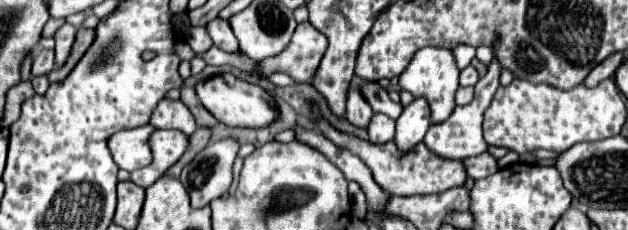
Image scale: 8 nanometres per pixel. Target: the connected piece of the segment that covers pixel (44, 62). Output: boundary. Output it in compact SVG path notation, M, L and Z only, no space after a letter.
M41 50L35 60L33 60L33 68L31 74L33 76L41 76L41 74L49 74L55 68L55 52L53 50Z

